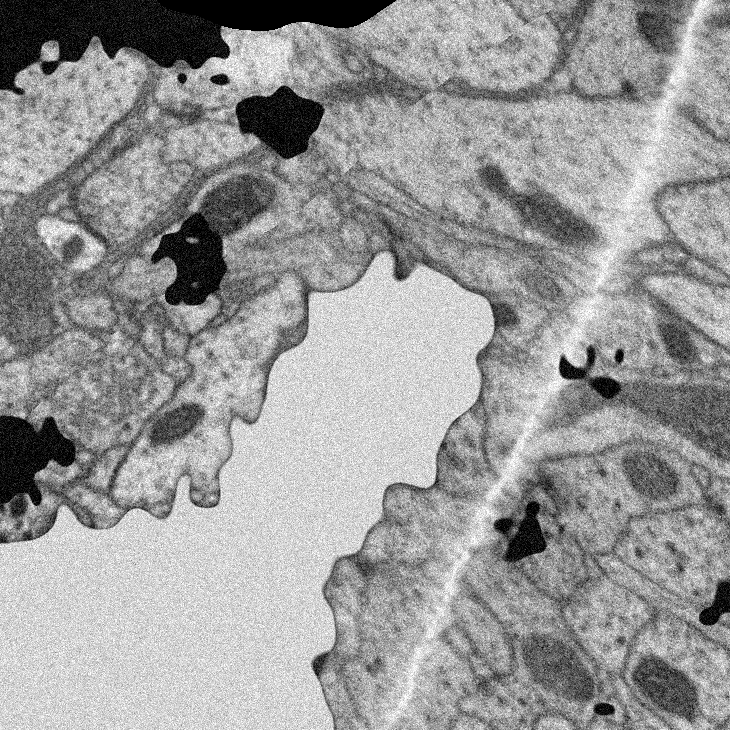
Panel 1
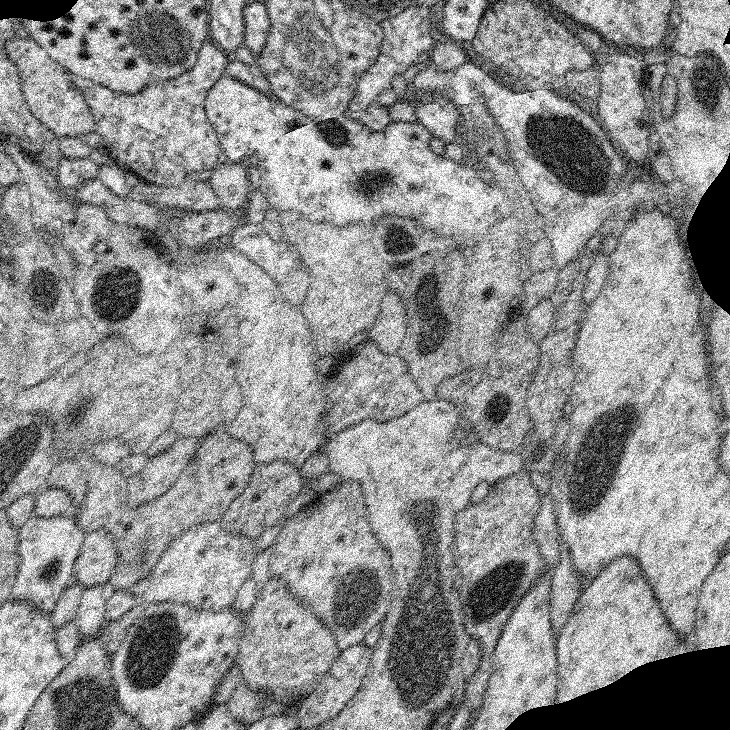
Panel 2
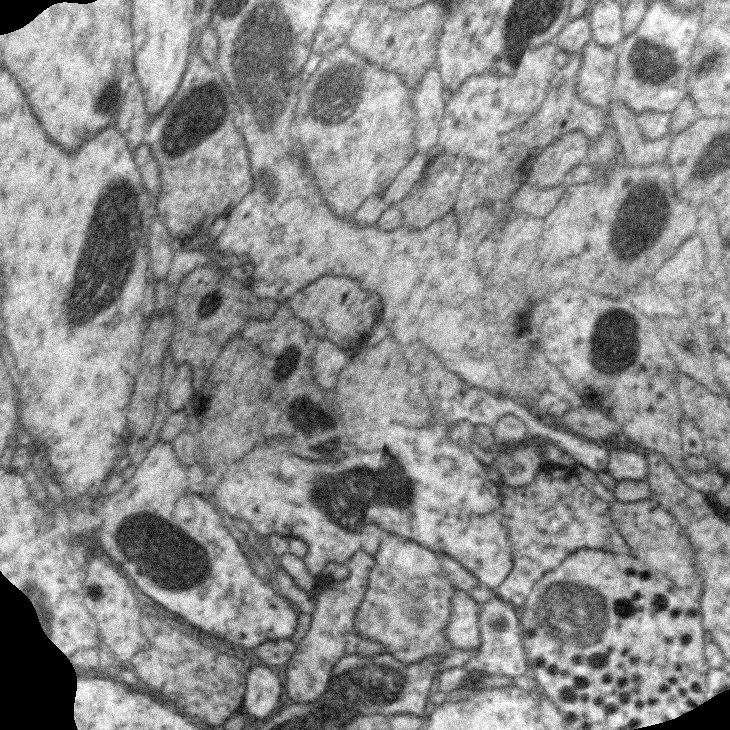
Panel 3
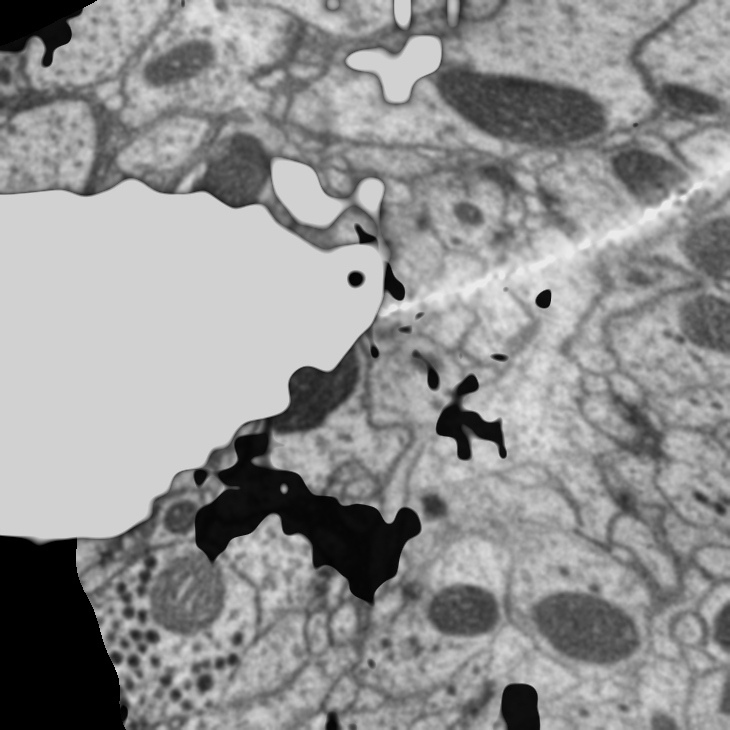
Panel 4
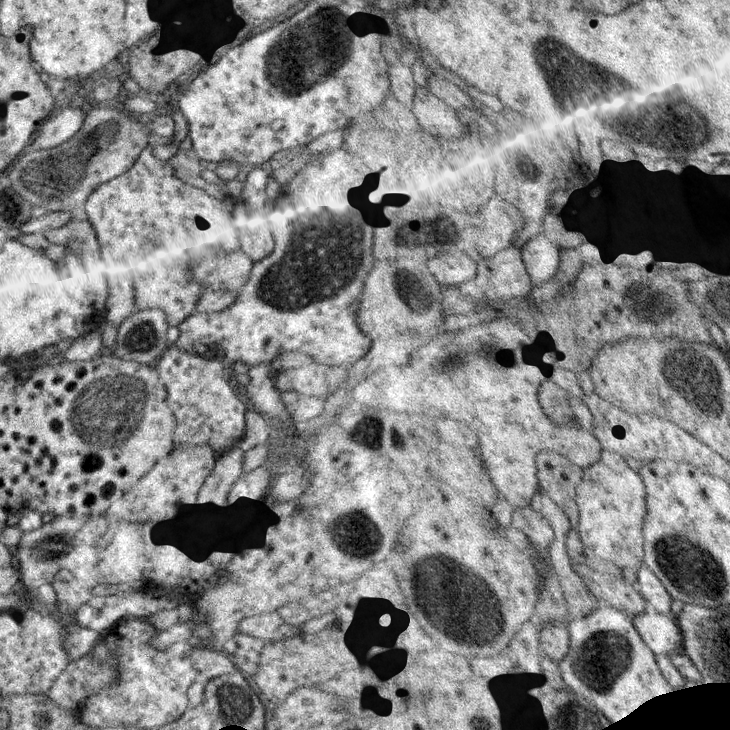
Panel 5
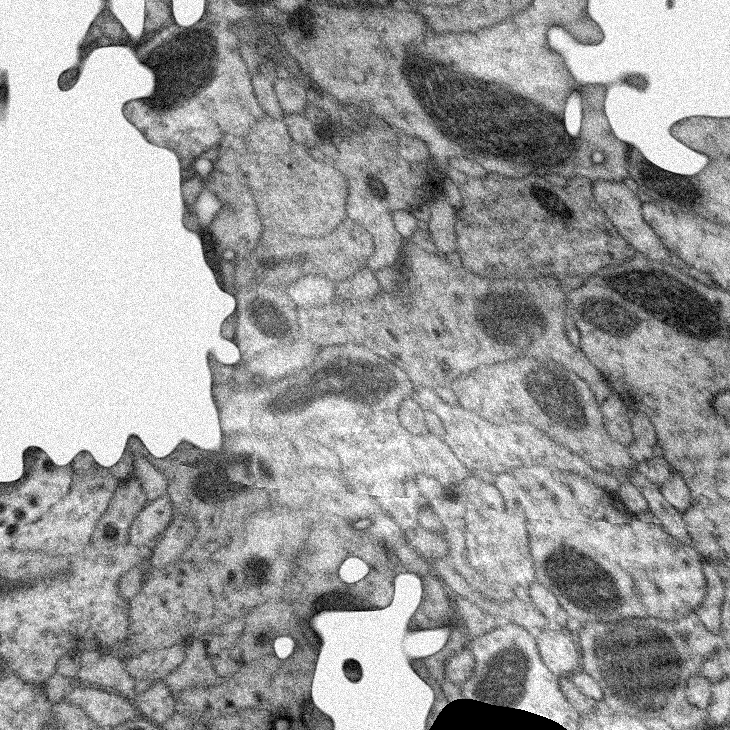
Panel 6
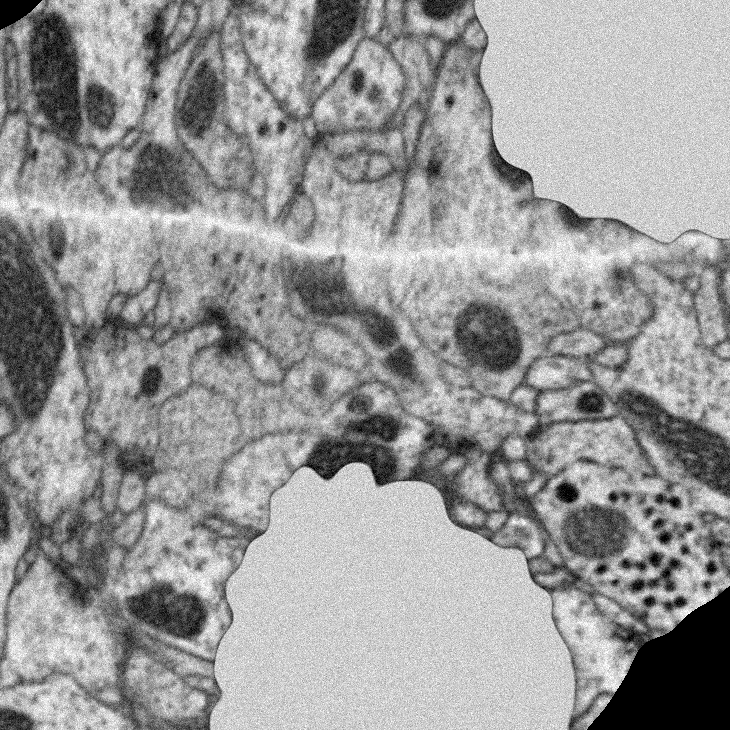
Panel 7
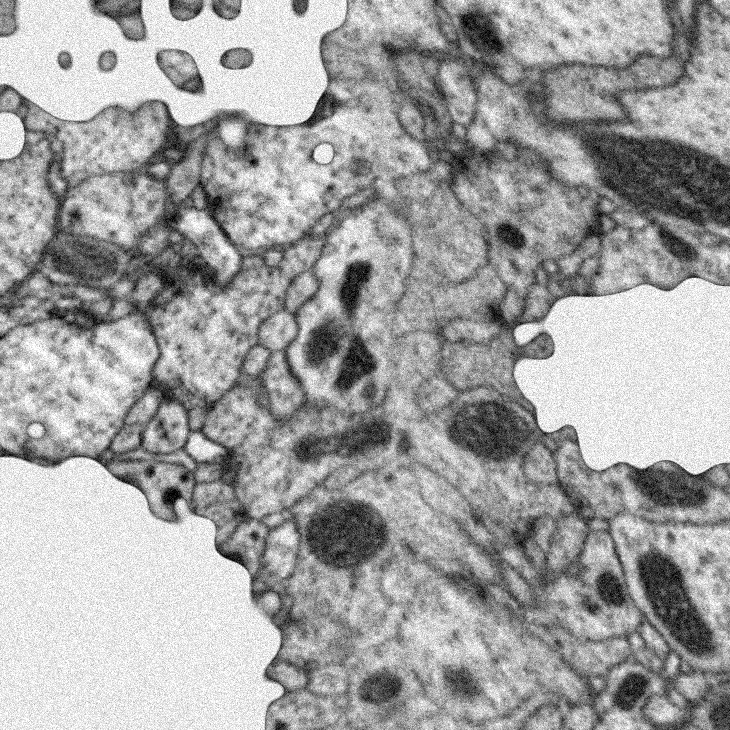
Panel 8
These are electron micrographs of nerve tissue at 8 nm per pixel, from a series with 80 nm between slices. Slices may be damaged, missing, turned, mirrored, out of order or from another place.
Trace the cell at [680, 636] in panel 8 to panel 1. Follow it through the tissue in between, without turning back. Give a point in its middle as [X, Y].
[693, 683]

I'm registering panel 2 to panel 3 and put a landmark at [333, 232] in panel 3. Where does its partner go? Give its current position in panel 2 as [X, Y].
[374, 458]

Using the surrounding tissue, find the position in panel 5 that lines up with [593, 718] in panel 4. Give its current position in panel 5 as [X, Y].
[429, 688]

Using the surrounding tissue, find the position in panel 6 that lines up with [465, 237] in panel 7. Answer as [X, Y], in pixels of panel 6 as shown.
[315, 538]

